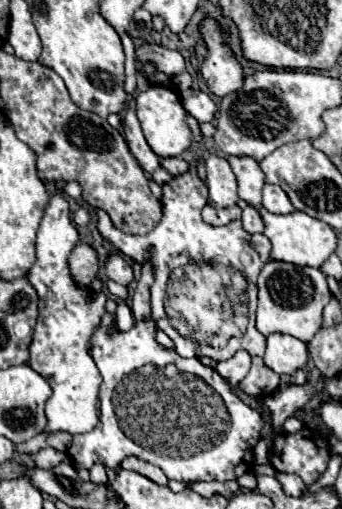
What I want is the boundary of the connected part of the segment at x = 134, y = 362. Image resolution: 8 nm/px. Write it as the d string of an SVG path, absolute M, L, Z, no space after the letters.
M147 260L147 262L141 264L141 278L132 299L132 301L134 301L135 326L133 326L129 332L125 332L125 334L119 332L119 334L115 334L115 336L109 336L107 330L103 330L103 320L101 320L101 328L99 328L99 330L95 332L95 336L91 338L91 356L93 356L93 360L95 360L95 364L97 364L101 376L103 376L103 384L101 384L101 390L99 390L99 422L95 426L95 430L91 430L91 432L87 432L87 434L77 434L77 436L73 436L73 444L71 444L71 448L69 448L69 454L71 454L73 462L75 462L75 468L79 470L79 468L91 468L93 464L103 464L105 468L113 468L113 470L115 470L115 468L119 468L119 464L123 462L123 458L127 458L127 456L137 456L139 460L145 460L145 462L149 462L149 464L159 466L159 468L165 472L165 476L167 476L169 480L177 480L177 482L183 482L183 484L187 484L187 486L191 486L193 482L199 482L199 480L217 480L217 482L235 480L235 478L239 478L241 474L245 474L245 472L251 468L249 462L253 462L253 446L255 446L257 440L261 438L259 432L261 432L263 420L261 420L261 416L259 416L253 408L249 408L247 404L243 404L243 402L231 392L227 380L223 380L223 378L217 374L215 368L203 366L203 364L199 362L199 358L181 358L177 352L165 350L165 348L155 340L155 330L157 330L157 326L155 326L155 320L151 318L151 284L153 284L153 266L151 266L151 262Z

